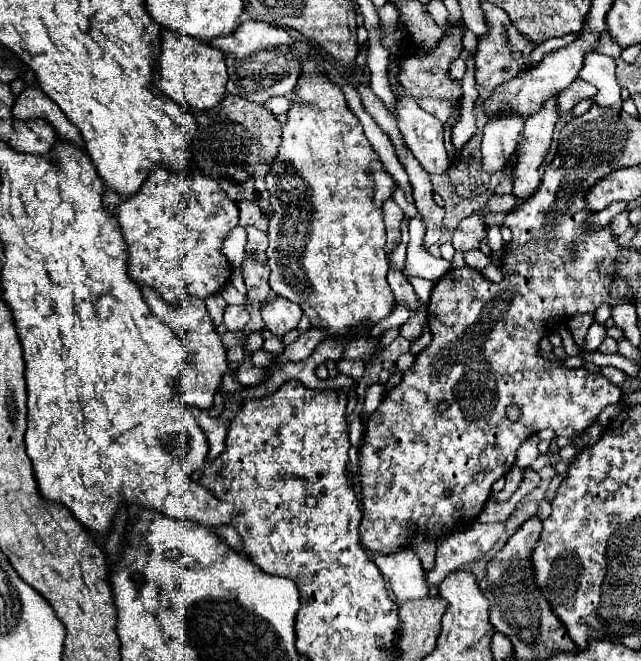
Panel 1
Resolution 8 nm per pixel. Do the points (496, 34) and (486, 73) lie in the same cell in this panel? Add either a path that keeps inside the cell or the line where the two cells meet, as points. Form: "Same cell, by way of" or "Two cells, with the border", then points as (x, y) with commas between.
Same cell, by way of (503, 59)

